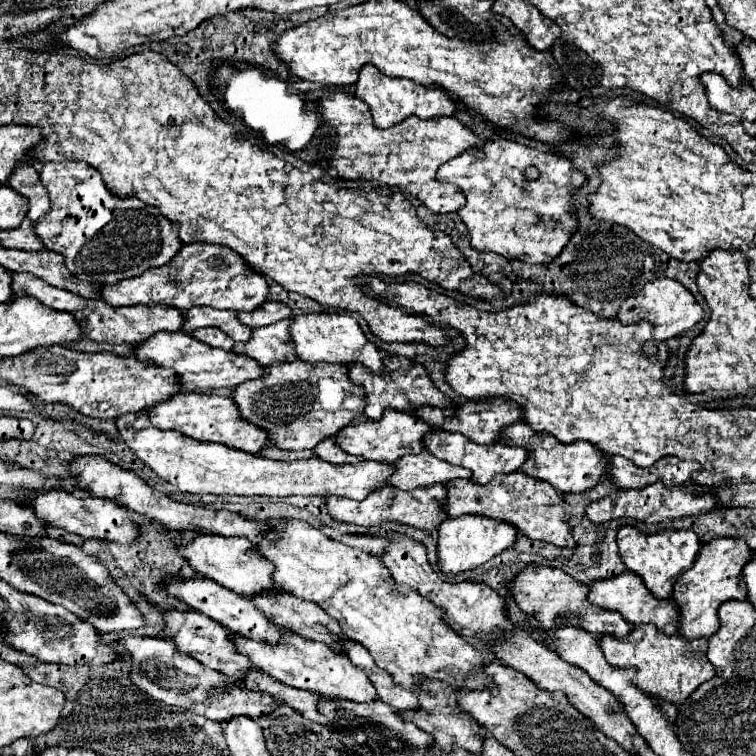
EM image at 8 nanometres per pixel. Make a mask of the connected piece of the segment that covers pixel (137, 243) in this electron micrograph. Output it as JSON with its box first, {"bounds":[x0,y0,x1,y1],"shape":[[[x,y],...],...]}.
{"bounds":[33,162,181,284],"shape":[[[45,162],[39,170],[39,178],[49,192],[51,212],[33,222],[35,234],[41,238],[47,250],[57,252],[65,258],[65,266],[75,278],[93,284],[115,284],[123,278],[139,276],[149,268],[163,266],[179,252],[181,242],[177,242],[177,230],[173,230],[173,222],[161,218],[155,206],[149,206],[137,198],[113,198],[109,190],[105,190],[101,174],[89,170],[89,166],[85,166],[83,162]]]}

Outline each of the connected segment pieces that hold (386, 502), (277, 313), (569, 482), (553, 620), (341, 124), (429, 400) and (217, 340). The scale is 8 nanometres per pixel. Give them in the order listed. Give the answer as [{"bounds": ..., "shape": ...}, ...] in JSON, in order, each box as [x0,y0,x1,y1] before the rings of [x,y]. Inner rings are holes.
[{"bounds":[325,484,445,530],"shape":[[[435,484],[435,486],[425,486],[425,488],[415,488],[415,490],[397,490],[393,486],[381,486],[373,494],[369,494],[365,500],[347,500],[347,498],[337,498],[337,496],[327,496],[325,498],[329,516],[337,522],[345,524],[357,524],[357,526],[381,526],[385,522],[397,522],[397,524],[407,524],[413,528],[421,530],[435,530],[443,520],[443,504],[445,504],[445,486]]]},{"bounds":[237,302,291,328],"shape":[[[263,302],[257,310],[251,310],[251,312],[241,312],[237,314],[237,318],[245,324],[245,326],[251,326],[251,328],[259,328],[259,326],[269,326],[277,320],[283,320],[283,318],[291,318],[291,308],[287,304],[281,304],[281,302]]]},{"bounds":[501,422,605,494],"shape":[[[525,422],[509,424],[503,430],[501,438],[503,438],[505,444],[509,444],[509,446],[521,446],[529,454],[527,460],[525,460],[525,464],[517,472],[523,472],[527,476],[539,478],[543,482],[549,482],[561,494],[591,490],[601,480],[601,470],[605,470],[605,466],[601,466],[601,450],[589,446],[587,442],[563,444],[555,436],[529,430],[529,426]]]},{"bounds":[505,566,633,638],"shape":[[[525,566],[511,582],[505,584],[509,594],[513,596],[515,604],[527,614],[533,616],[535,620],[541,622],[545,628],[557,628],[557,626],[577,626],[583,628],[585,632],[591,634],[611,634],[617,638],[623,638],[627,632],[631,632],[633,624],[625,622],[621,614],[615,614],[605,608],[597,608],[587,602],[587,592],[589,586],[577,582],[569,574],[565,574],[559,568],[549,568],[549,566]]]},{"bounds":[319,92,485,214],"shape":[[[347,92],[323,98],[323,102],[319,102],[319,112],[323,112],[323,122],[335,138],[335,152],[329,164],[343,180],[367,180],[374,185],[407,190],[435,214],[449,214],[465,206],[465,194],[453,184],[437,182],[435,174],[441,164],[471,148],[479,150],[477,158],[485,158],[481,152],[485,140],[473,134],[473,130],[455,116],[437,116],[429,120],[409,116],[401,124],[381,130],[373,124],[369,106]]]},{"bounds":[347,356,455,420],"shape":[[[387,356],[385,358],[385,370],[381,374],[375,374],[371,370],[367,370],[367,366],[359,364],[359,362],[353,362],[353,364],[347,364],[349,368],[349,378],[353,380],[353,384],[361,386],[365,390],[365,398],[367,398],[367,404],[365,404],[365,416],[369,420],[379,420],[383,410],[387,408],[395,408],[395,410],[405,410],[409,412],[411,408],[417,408],[417,406],[435,406],[435,408],[441,408],[443,412],[455,412],[455,404],[445,398],[441,394],[441,390],[437,390],[433,384],[431,384],[431,378],[427,374],[427,370],[423,366],[419,366],[417,362],[413,362],[411,366],[407,366],[405,370],[399,372],[399,356]]]},{"bounds":[191,328,235,350],"shape":[[[201,328],[201,330],[195,330],[191,336],[197,338],[199,342],[207,344],[207,346],[223,348],[223,350],[231,350],[233,344],[235,344],[233,338],[229,338],[225,332],[221,332],[221,330],[213,330],[213,328]]]}]

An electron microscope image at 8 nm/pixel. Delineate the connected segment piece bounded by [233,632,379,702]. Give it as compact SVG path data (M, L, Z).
M285 632L285 642L281 642L281 646L265 646L265 642L253 642L249 638L241 638L239 634L233 634L233 642L237 650L249 656L253 664L257 664L265 674L287 686L309 690L325 698L339 698L351 702L373 702L379 698L377 690L361 668L353 666L347 656L333 654L321 642L309 642L293 632Z

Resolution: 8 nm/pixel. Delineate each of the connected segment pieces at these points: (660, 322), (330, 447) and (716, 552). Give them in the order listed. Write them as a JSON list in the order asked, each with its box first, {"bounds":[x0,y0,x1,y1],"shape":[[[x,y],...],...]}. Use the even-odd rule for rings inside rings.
[{"bounds":[617,278,703,340],"shape":[[[659,278],[659,280],[647,282],[641,292],[627,298],[621,304],[617,318],[623,324],[647,320],[653,326],[665,326],[665,340],[669,340],[669,338],[675,338],[675,336],[681,336],[681,334],[689,332],[697,322],[701,322],[703,320],[703,308],[695,300],[695,296],[681,282],[669,280],[669,278]]]},{"bounds":[313,438,363,464],"shape":[[[325,438],[321,440],[315,448],[313,448],[315,456],[321,458],[321,460],[327,460],[331,464],[357,464],[361,462],[363,458],[357,458],[357,456],[351,456],[351,454],[345,454],[341,452],[341,448],[335,444],[335,438]]]},{"bounds":[671,538,753,640],"shape":[[[717,538],[713,542],[707,542],[701,546],[697,552],[697,558],[687,570],[677,584],[673,586],[671,600],[679,608],[679,634],[683,638],[695,640],[695,638],[709,638],[719,630],[719,618],[717,618],[717,608],[727,602],[727,600],[745,600],[747,588],[741,576],[743,566],[749,562],[753,552],[745,542],[733,542],[727,538]]]}]

